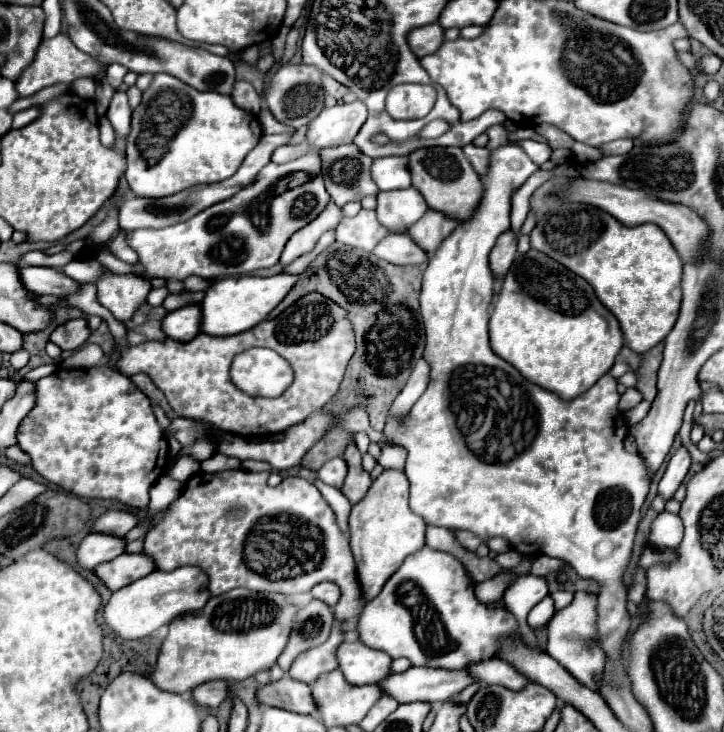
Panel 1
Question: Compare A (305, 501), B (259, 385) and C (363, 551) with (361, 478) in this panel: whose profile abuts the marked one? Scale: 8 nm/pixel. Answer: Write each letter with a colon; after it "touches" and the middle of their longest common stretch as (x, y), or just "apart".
A: apart
B: apart
C: touches (365, 494)

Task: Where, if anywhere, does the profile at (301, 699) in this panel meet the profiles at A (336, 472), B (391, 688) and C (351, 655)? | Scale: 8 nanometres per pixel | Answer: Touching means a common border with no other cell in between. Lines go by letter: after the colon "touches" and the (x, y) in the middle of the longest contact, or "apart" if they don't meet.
A: apart
B: apart
C: apart

